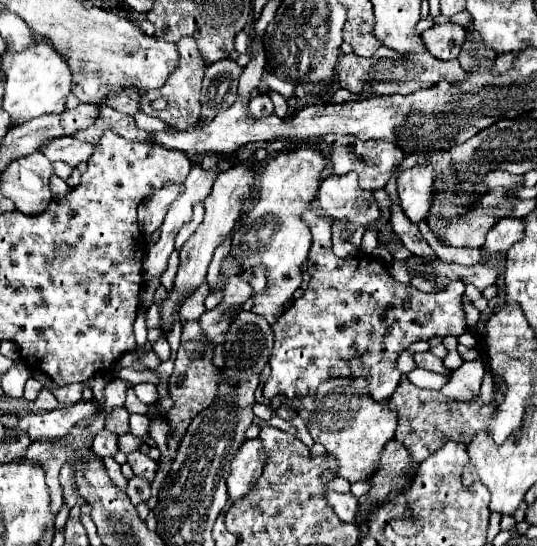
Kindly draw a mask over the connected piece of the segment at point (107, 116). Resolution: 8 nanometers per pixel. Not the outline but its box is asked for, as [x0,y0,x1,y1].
[73,103,149,143]

